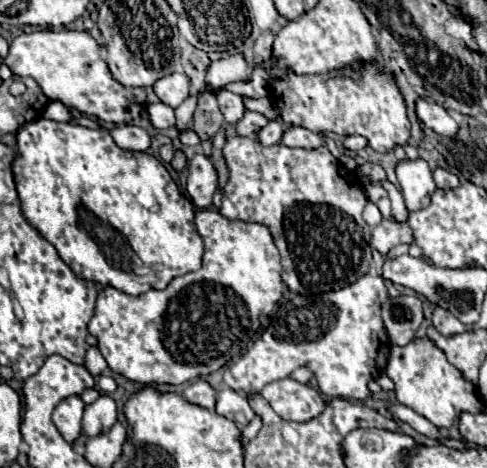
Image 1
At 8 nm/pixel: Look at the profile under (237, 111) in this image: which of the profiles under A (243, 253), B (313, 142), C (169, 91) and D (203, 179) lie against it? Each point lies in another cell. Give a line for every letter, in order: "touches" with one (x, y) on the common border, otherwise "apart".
A: apart
B: apart
C: apart
D: apart

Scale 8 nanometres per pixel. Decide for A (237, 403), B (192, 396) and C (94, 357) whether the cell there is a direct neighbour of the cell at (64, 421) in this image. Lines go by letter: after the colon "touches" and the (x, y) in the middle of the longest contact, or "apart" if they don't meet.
A: apart
B: apart
C: apart

